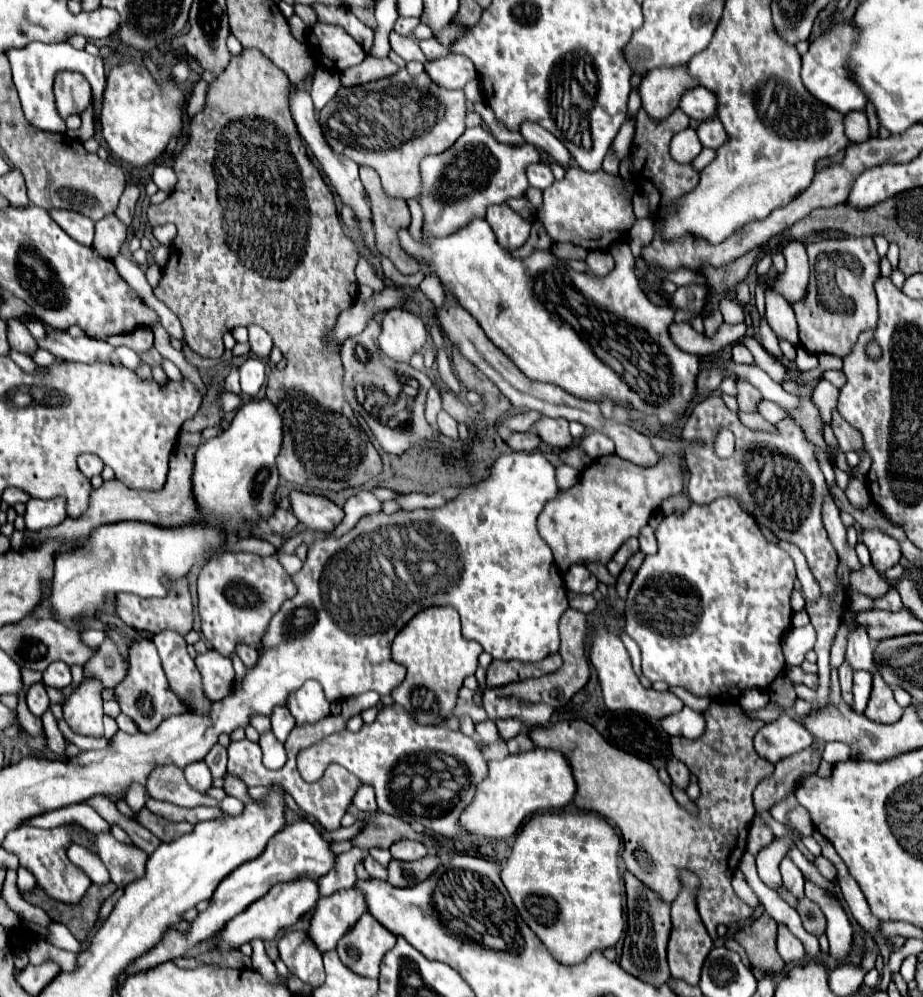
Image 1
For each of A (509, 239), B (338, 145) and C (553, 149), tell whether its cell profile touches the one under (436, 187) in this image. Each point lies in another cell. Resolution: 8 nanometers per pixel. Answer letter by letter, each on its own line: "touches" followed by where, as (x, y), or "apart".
A: touches (492, 204)
B: touches (432, 154)
C: touches (535, 146)

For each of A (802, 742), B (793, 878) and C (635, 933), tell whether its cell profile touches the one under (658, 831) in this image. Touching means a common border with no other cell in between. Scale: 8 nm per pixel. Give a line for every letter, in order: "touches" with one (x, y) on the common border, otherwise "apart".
A: touches (757, 752)
B: apart
C: touches (647, 886)

